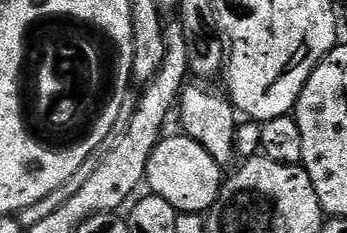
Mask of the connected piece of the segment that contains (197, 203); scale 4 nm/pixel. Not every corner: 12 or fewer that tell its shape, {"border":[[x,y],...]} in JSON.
{"border":[[187,136],[157,142],[144,184],[178,214],[208,214],[223,169]]}

